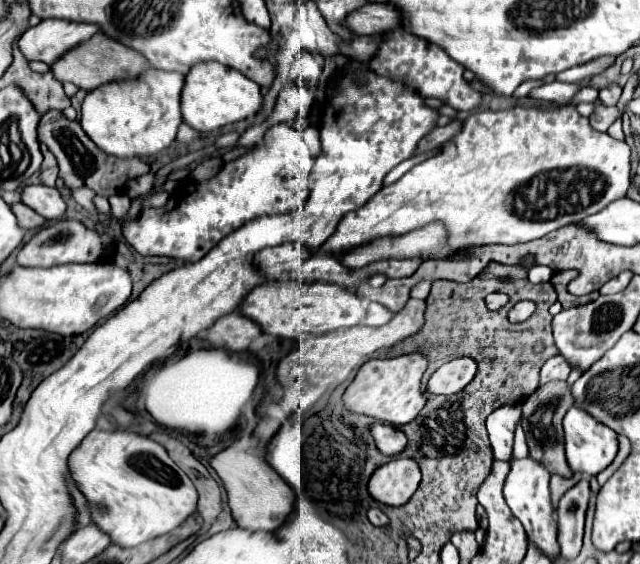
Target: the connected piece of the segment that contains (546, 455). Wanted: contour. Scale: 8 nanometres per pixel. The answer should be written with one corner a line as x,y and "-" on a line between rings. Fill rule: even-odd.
554,380
540,388
538,392
530,394
530,398
522,404
522,428
528,438
530,456
538,462
542,462
550,474
560,474
570,478
572,470
566,464
564,456
564,432
562,432
562,418
568,412
568,408
574,404
574,396
570,394
570,386
566,382

